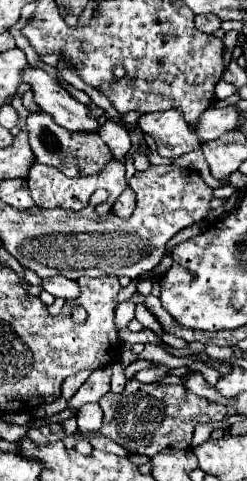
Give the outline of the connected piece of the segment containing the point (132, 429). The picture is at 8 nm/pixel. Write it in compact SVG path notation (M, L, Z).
M128 380L126 388L120 394L108 392L100 398L100 408L104 410L104 424L100 434L114 440L128 452L144 454L148 458L156 456L164 448L186 450L190 448L194 426L198 422L220 422L226 418L226 408L218 402L204 400L184 386L156 386L156 384L140 384L136 380Z

